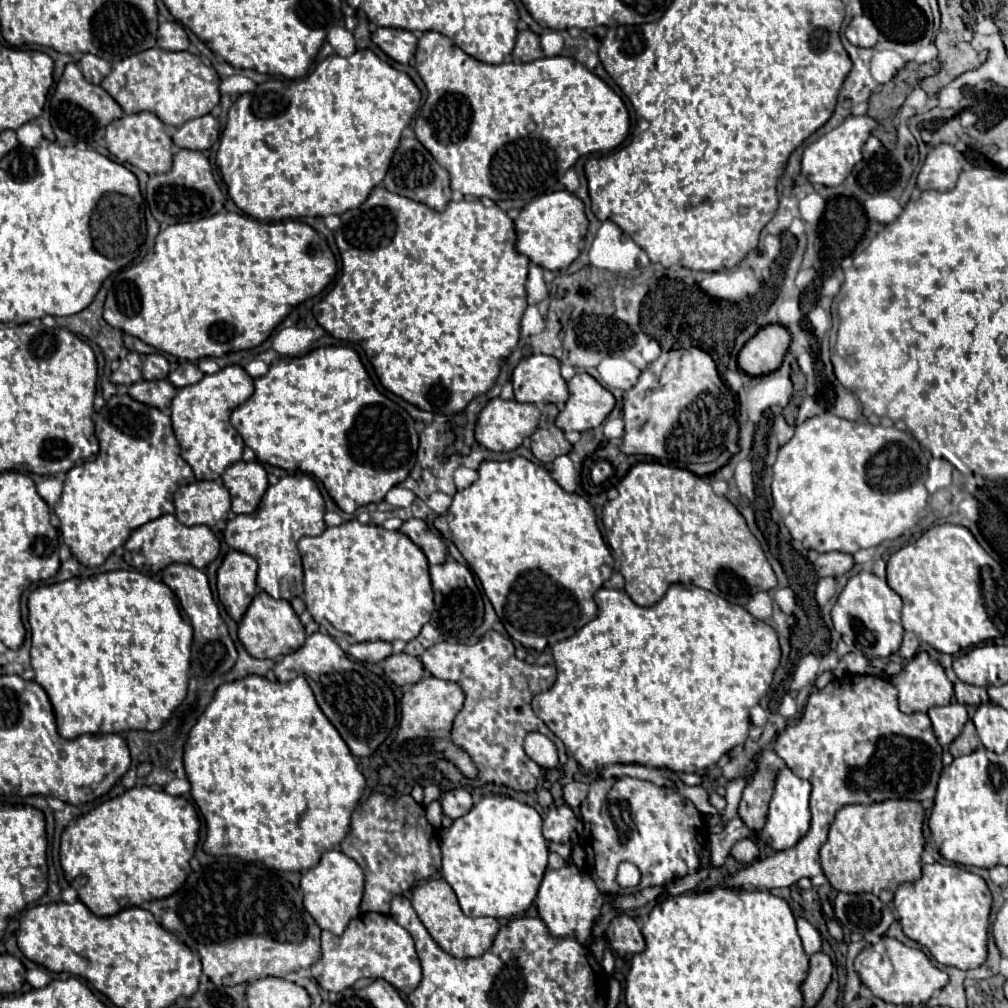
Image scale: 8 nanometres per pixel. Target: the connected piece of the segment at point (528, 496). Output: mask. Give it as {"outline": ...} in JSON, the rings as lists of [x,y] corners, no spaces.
{"outline":[[[517,456],[507,462],[481,462],[477,472],[477,482],[453,496],[447,516],[441,516],[435,528],[459,548],[471,572],[481,580],[509,636],[525,648],[541,652],[573,636],[597,616],[593,594],[612,575],[611,549],[597,528],[597,518],[589,502],[579,494],[565,492],[543,466]]]}

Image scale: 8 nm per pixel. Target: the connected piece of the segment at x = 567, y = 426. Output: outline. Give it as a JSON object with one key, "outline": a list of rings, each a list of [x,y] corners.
{"outline":[[[587,372],[575,374],[569,382],[569,400],[559,412],[555,424],[563,430],[591,430],[597,428],[613,410],[615,398]]]}

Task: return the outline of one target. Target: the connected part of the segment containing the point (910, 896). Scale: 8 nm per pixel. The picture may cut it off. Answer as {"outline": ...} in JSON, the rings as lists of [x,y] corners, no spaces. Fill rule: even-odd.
{"outline":[[[925,864],[923,876],[915,884],[901,884],[893,904],[899,912],[903,932],[929,948],[939,964],[959,970],[979,968],[987,960],[987,930],[991,914],[991,892],[987,882],[955,864]]]}

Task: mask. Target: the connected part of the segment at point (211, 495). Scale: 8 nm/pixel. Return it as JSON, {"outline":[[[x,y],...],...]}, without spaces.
{"outline":[[[195,480],[179,486],[175,494],[175,516],[185,526],[215,526],[227,518],[231,508],[229,490],[213,480]]]}

